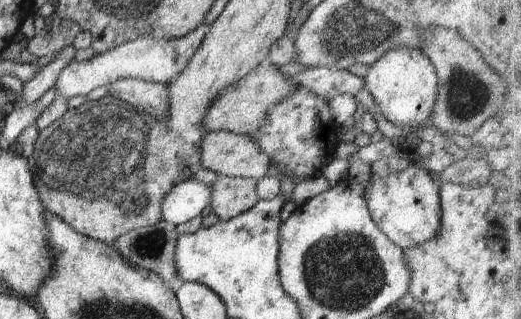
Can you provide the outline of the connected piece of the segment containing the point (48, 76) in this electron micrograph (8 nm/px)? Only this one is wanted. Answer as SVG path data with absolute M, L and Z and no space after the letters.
M73 45L64 47L52 59L42 63L42 71L23 84L23 98L27 104L33 104L48 89L54 87L59 74L75 59L76 51Z

